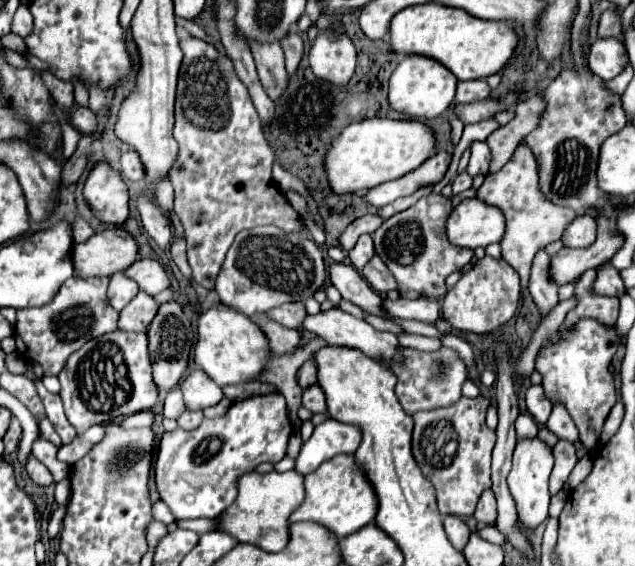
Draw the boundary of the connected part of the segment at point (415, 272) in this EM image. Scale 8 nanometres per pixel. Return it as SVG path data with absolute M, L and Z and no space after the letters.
M430 194L420 198L412 208L388 218L376 232L374 232L374 248L388 270L394 274L398 292L422 292L428 298L442 298L446 294L444 280L452 274L462 270L474 252L470 248L460 248L448 242L446 236L446 220L452 212L450 198L442 194Z

